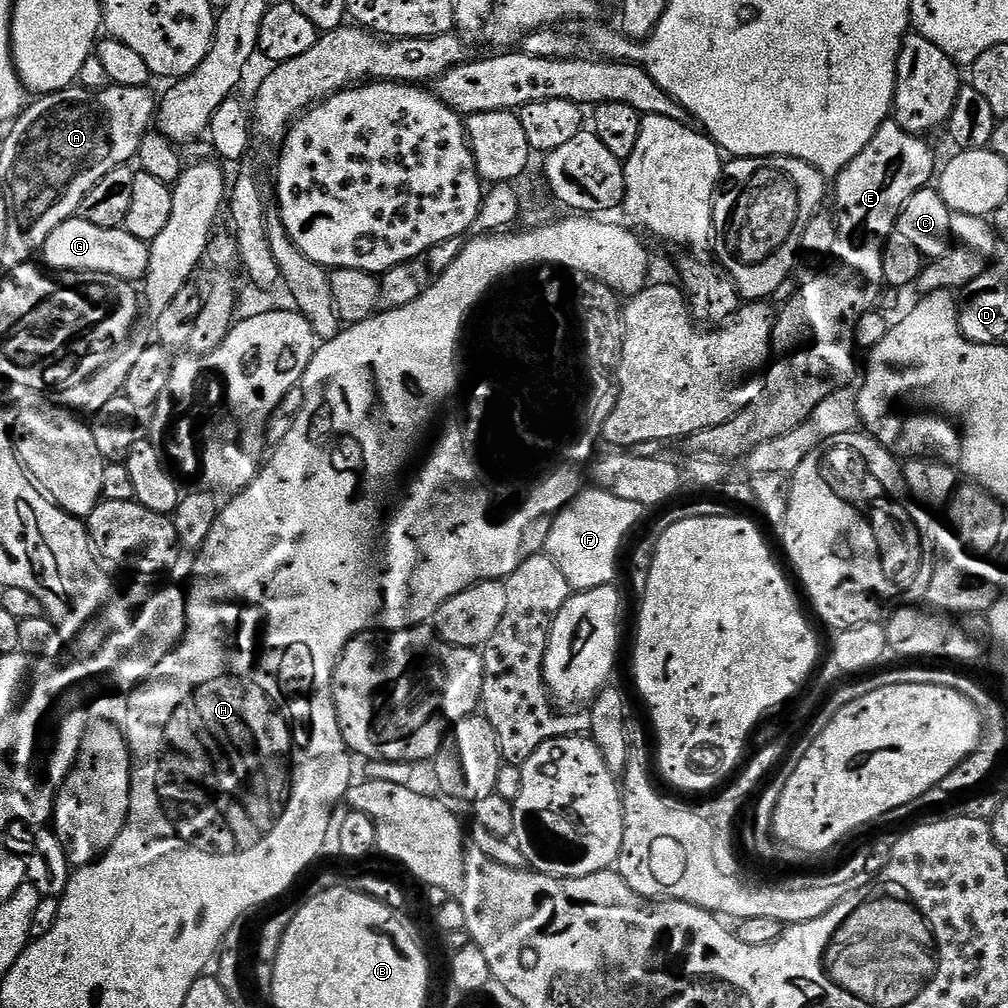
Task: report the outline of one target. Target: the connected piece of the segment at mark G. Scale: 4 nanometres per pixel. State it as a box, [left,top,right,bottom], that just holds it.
[42,214,150,281]

